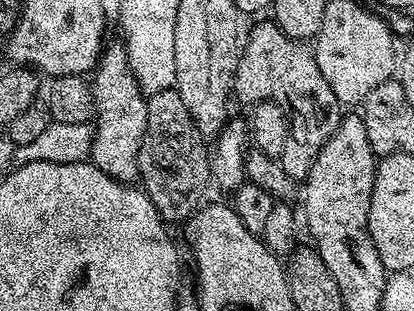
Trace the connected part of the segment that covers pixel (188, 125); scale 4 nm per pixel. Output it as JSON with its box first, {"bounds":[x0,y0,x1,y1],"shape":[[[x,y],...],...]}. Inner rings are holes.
{"bounds":[138,87,210,224],"shape":[[[175,87],[149,95],[147,100],[146,133],[138,153],[139,182],[165,224],[183,224],[201,206],[200,198],[210,187],[210,147],[204,144],[206,137],[190,117],[190,109],[186,109]]]}

